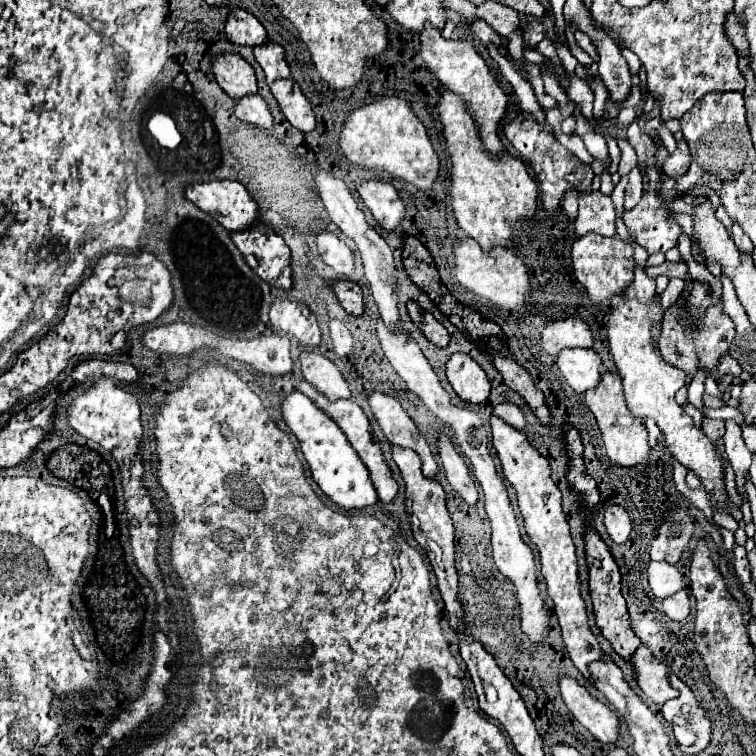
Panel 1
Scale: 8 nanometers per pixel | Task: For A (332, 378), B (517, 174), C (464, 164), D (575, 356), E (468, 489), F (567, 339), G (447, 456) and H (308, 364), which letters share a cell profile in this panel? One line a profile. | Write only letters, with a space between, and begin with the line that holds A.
A H
B C
D
E G
F

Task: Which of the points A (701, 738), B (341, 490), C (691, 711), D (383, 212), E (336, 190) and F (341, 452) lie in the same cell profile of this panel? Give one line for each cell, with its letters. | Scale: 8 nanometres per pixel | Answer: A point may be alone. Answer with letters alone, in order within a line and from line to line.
A C
B F
D
E

